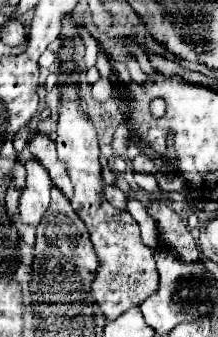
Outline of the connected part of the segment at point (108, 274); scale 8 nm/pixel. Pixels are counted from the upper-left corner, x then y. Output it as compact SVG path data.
M65 41L63 47L57 51L59 71L65 75L61 81L61 105L59 105L59 121L57 121L57 155L65 163L69 177L75 187L75 195L71 199L73 211L85 221L95 253L101 261L99 271L93 281L91 295L97 301L97 307L105 313L107 319L115 319L123 311L131 307L139 307L149 295L153 295L159 287L159 273L155 269L153 249L141 241L139 225L127 211L117 211L105 201L103 195L103 177L101 177L101 163L99 163L99 145L97 145L97 131L91 119L85 113L85 103L81 101L77 83L71 79L75 71L73 61L73 43Z

